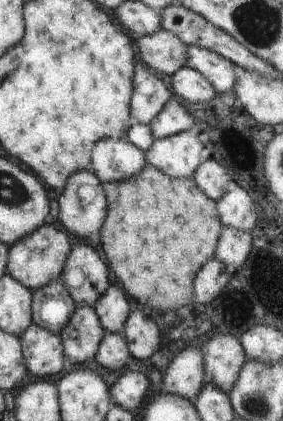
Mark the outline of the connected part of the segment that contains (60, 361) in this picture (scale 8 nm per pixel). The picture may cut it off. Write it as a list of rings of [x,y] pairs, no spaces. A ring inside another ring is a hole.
[[[32,323],[20,340],[27,370],[34,379],[58,375],[65,368],[62,342],[57,334]]]

